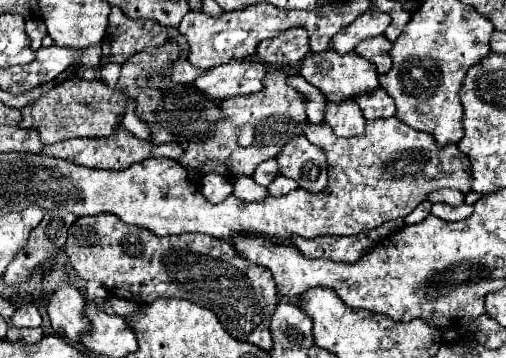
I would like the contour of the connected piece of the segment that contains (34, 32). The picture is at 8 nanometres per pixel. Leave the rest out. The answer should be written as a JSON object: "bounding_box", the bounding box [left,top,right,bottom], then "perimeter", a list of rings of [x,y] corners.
{"bounding_box":[25,19,47,51],"perimeter":[[[29,19],[29,21],[27,21],[27,25],[25,25],[25,31],[27,31],[27,37],[29,37],[29,41],[31,41],[31,47],[33,47],[33,51],[37,51],[37,49],[41,47],[41,39],[47,35],[45,23]]]}

